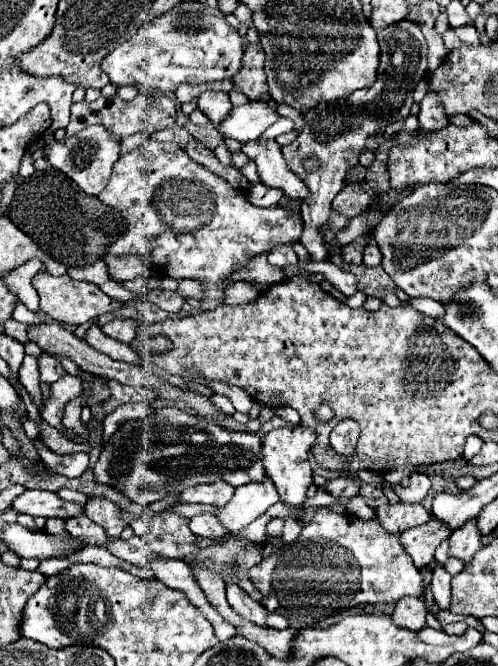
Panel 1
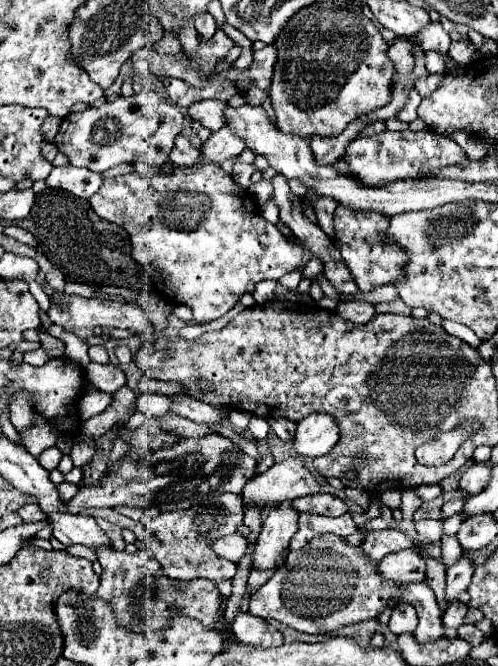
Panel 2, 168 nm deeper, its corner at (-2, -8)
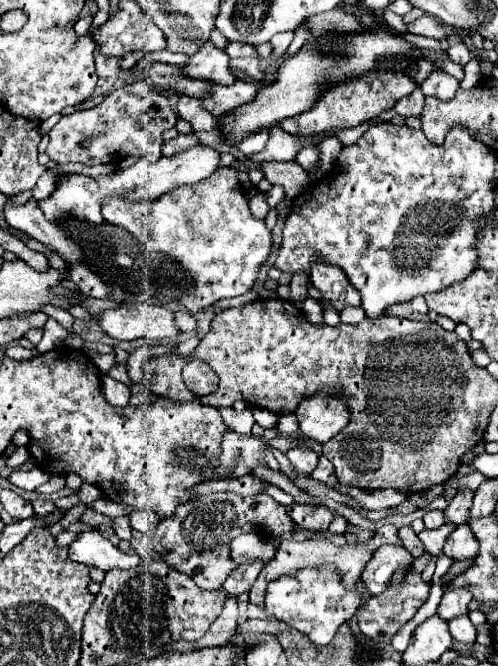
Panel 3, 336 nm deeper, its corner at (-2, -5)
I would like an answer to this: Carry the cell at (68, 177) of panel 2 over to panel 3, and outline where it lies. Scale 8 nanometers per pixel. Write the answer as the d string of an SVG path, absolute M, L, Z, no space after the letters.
M46 170L42 176L40 176L40 180L38 180L38 184L36 184L36 188L32 190L32 198L34 200L42 200L42 198L46 198L46 196L50 196L52 194L52 190L56 188L56 182L58 182L58 172L54 170Z

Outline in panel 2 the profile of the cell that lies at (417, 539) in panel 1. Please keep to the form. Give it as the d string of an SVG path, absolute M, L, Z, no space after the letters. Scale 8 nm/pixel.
M418 547L386 555L378 563L378 571L382 577L392 579L396 583L410 583L410 581L426 579L426 563L422 563L422 555Z

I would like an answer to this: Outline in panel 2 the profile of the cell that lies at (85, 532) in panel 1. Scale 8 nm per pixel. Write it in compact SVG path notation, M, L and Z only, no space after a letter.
M96 547L96 557L102 565L102 577L100 577L100 587L96 595L114 603L116 619L124 627L136 633L164 629L168 625L168 607L180 607L184 615L202 621L204 627L216 625L216 615L222 603L222 597L212 581L198 579L178 587L174 585L172 579L162 575L158 561L148 549L126 553L126 551L116 551L114 547Z

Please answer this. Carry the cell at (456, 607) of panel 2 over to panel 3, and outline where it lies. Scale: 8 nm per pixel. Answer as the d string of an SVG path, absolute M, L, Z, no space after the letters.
M466 614L454 618L448 626L450 626L450 634L454 640L458 640L462 644L474 644L476 642L476 626L470 622L470 618Z

